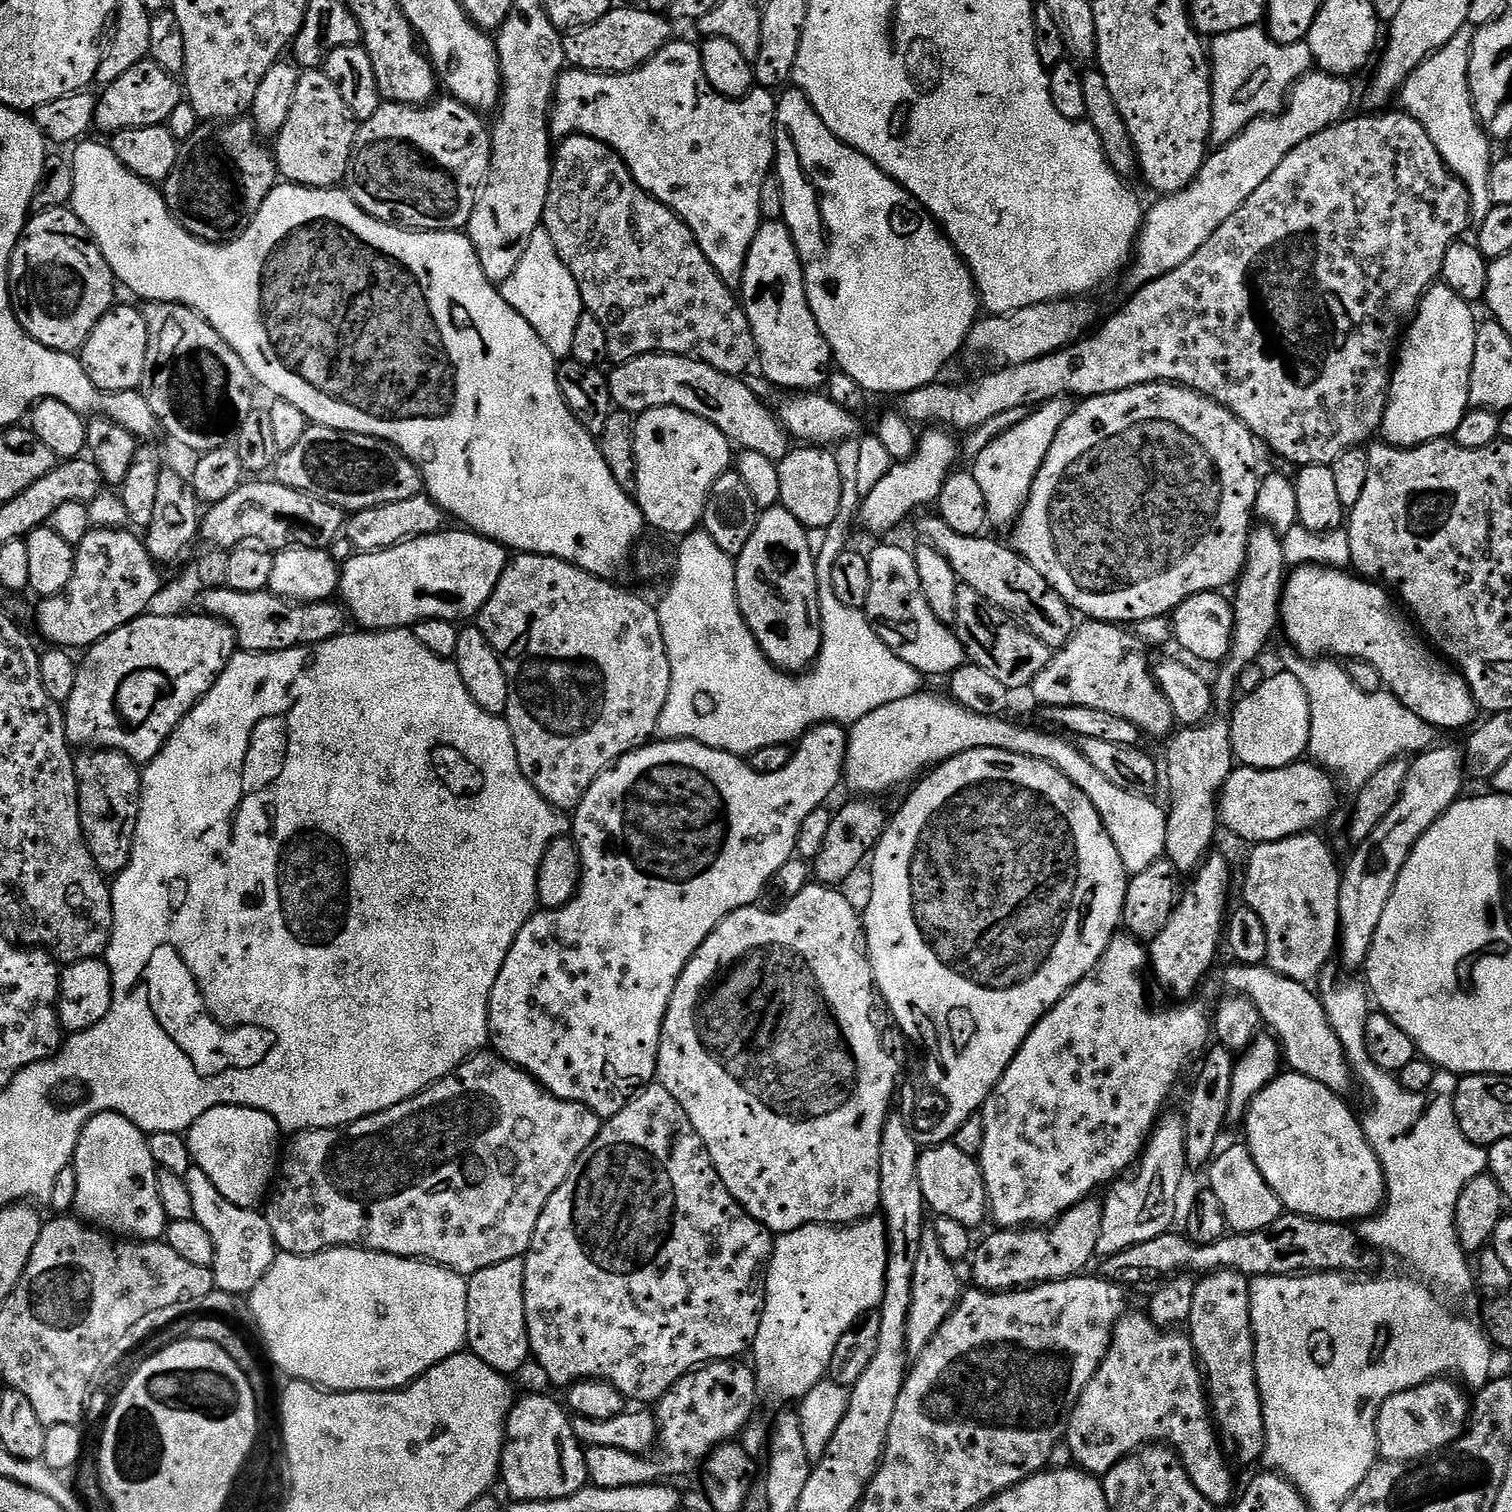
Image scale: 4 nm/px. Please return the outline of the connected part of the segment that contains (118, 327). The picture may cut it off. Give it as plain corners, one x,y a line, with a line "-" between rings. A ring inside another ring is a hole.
120,302
104,315
94,330
90,330
90,338
86,338
78,355
90,382
94,382
100,392
134,392
144,382
147,349
148,331
143,311

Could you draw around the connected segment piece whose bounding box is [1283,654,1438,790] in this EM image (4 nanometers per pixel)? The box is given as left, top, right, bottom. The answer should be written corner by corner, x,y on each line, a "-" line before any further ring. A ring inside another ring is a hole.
1291,654
1283,667
1306,690
1310,702
1310,742
1307,755
1329,773
1344,775
1352,790
1359,790
1386,762
1403,757
1411,748
1427,750
1437,743
1437,729
1406,710
1396,696
1381,690
1366,694
1350,682
1347,671
1332,658
1305,658

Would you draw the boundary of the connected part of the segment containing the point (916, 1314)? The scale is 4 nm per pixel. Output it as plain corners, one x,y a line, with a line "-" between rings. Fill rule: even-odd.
931,1226
922,1230
922,1247
918,1250
918,1259
914,1265
914,1288
910,1298
910,1318
906,1322
906,1342
909,1357
915,1358
926,1350
928,1343
938,1334
942,1322
950,1318
956,1309
956,1303
962,1295
962,1277
956,1272
956,1264
942,1254
938,1246
938,1234
934,1234

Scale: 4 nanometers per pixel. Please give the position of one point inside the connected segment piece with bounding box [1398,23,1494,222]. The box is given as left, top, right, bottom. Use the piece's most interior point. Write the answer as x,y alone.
1437,95

